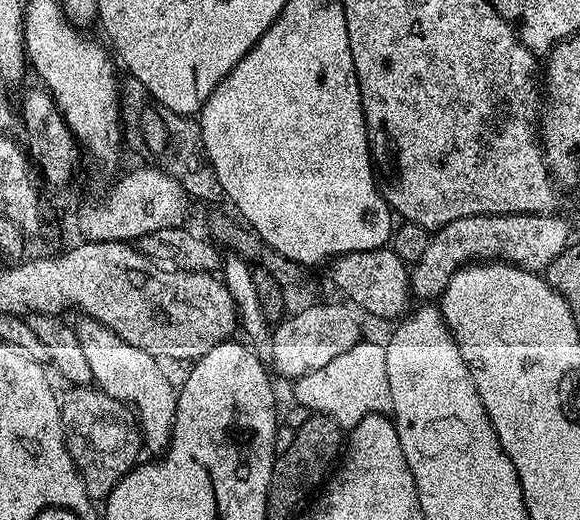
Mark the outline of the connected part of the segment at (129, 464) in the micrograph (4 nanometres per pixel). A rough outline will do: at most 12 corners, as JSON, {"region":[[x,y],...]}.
{"region":[[69,386],[60,420],[93,501],[107,500],[142,452],[131,407]]}

